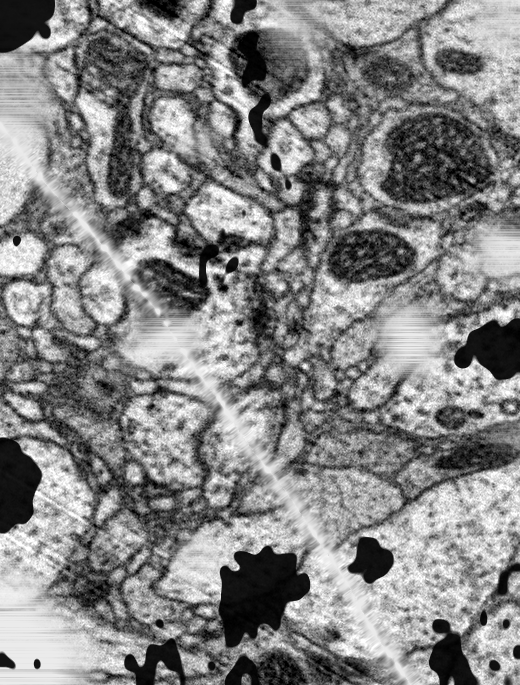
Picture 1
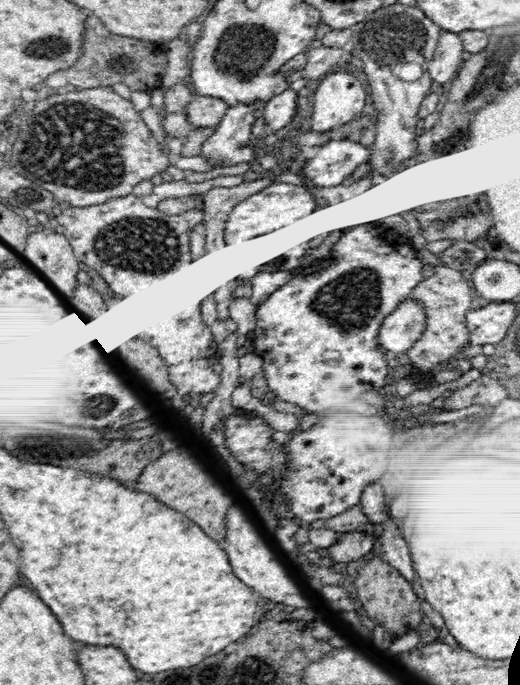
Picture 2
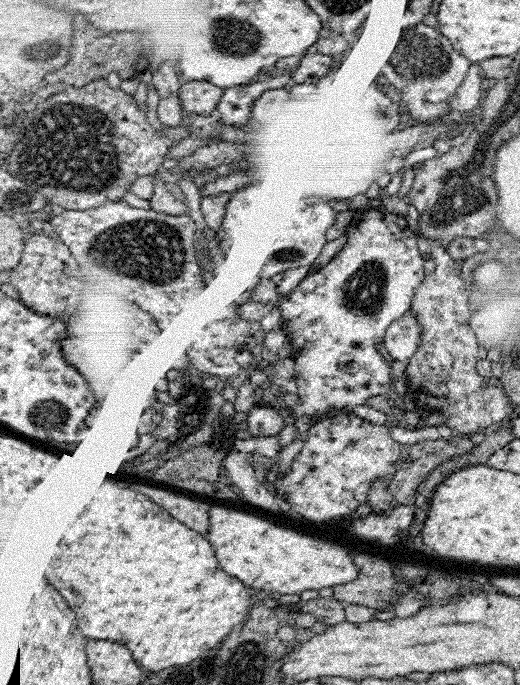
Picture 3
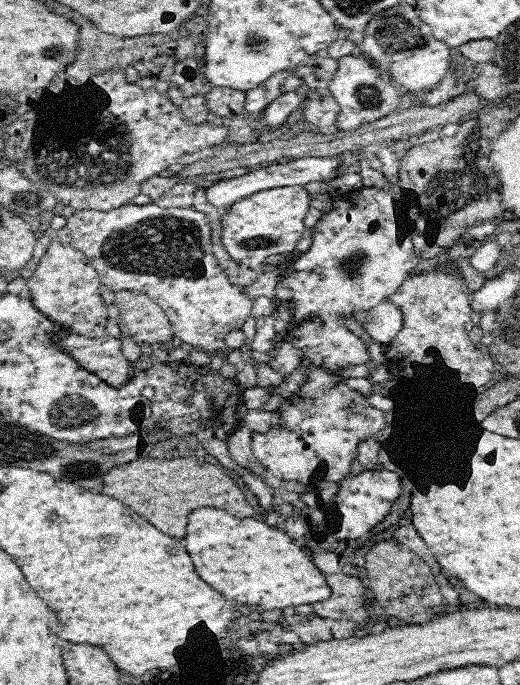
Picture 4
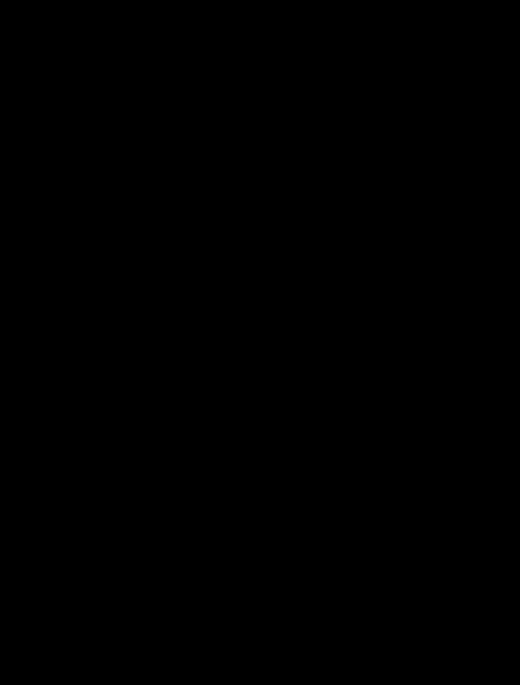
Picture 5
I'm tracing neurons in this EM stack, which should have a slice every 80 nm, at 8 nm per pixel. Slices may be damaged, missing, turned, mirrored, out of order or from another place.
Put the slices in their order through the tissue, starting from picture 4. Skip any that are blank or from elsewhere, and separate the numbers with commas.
4, 3, 2, 1

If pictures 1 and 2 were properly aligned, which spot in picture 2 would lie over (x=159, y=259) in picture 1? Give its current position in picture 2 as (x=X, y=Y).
(x=358, y=272)

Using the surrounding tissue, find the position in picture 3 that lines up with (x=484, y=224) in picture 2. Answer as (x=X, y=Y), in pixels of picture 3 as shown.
(x=482, y=214)

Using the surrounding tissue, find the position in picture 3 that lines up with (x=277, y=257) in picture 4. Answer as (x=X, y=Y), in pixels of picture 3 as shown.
(x=291, y=273)

